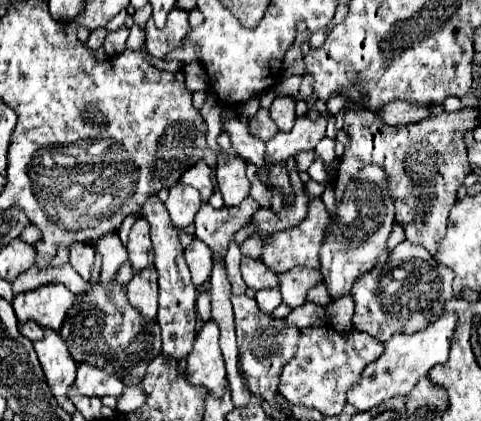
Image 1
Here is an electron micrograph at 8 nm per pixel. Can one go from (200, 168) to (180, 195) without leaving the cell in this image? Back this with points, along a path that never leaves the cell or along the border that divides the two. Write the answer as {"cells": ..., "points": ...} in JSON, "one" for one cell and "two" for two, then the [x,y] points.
{"cells":"two","points":[[179,183],[188,186],[193,186],[194,188],[196,188],[196,190],[200,192],[201,199],[203,200],[203,202]]}

